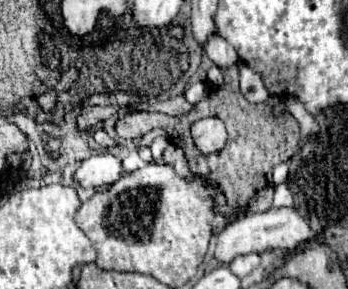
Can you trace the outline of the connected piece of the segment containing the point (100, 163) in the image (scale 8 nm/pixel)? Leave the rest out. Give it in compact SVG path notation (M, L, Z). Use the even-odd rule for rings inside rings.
M98 153L82 163L82 167L76 171L76 181L82 187L106 187L116 183L122 175L124 167L120 157L110 153Z

